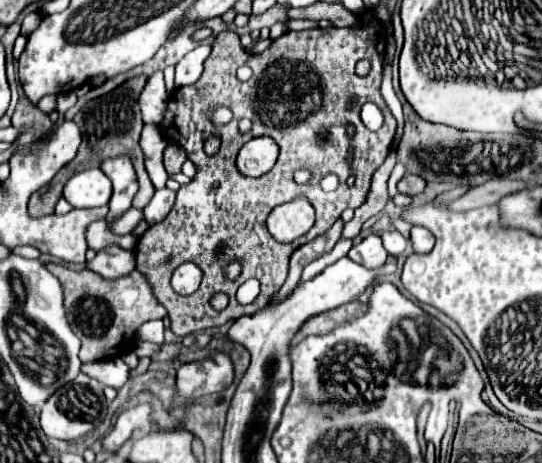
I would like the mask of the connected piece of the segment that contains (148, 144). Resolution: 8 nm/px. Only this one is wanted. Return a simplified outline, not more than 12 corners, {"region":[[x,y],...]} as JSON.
{"region":[[145,125],[139,139],[145,169],[155,189],[163,189],[168,142],[157,126]]}

